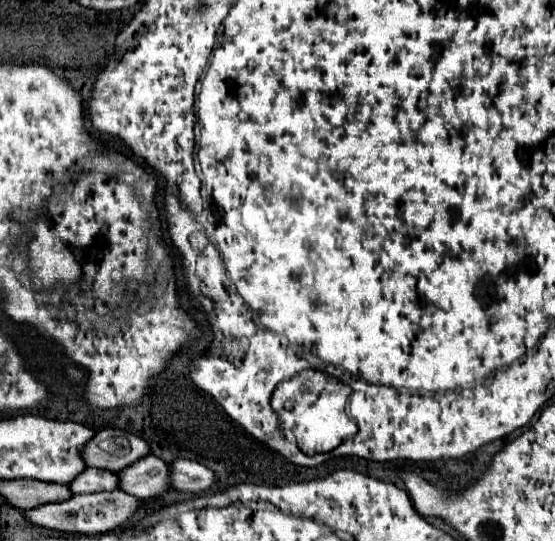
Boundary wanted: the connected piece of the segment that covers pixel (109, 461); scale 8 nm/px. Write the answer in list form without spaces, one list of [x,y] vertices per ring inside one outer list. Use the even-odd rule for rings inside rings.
[[[104,428],[82,448],[82,458],[88,468],[98,470],[122,470],[150,454],[148,444],[134,434],[116,428]]]

